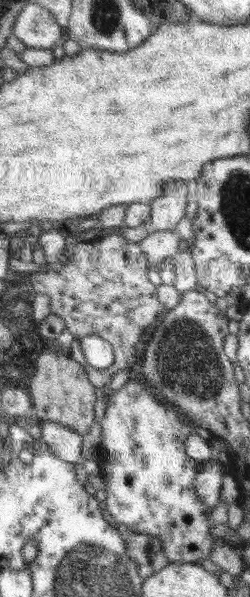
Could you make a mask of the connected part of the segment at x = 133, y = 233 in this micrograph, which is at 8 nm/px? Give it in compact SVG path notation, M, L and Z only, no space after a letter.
M168 181L163 193L150 201L151 213L145 223L131 229L118 227L117 229L100 230L99 236L118 234L126 240L139 243L156 231L175 230L180 219L185 216L187 192L186 182Z

